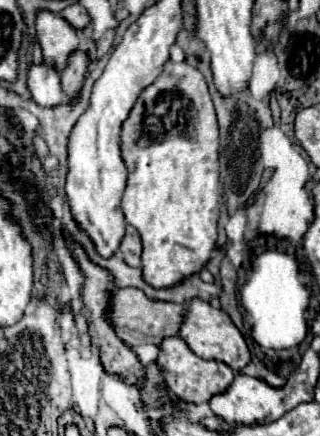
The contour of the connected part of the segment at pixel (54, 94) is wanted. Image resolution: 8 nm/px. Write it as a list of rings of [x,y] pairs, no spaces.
[[[32,64],[28,72],[28,90],[30,96],[40,106],[56,106],[62,102],[62,86],[60,74],[56,68],[42,64]]]

